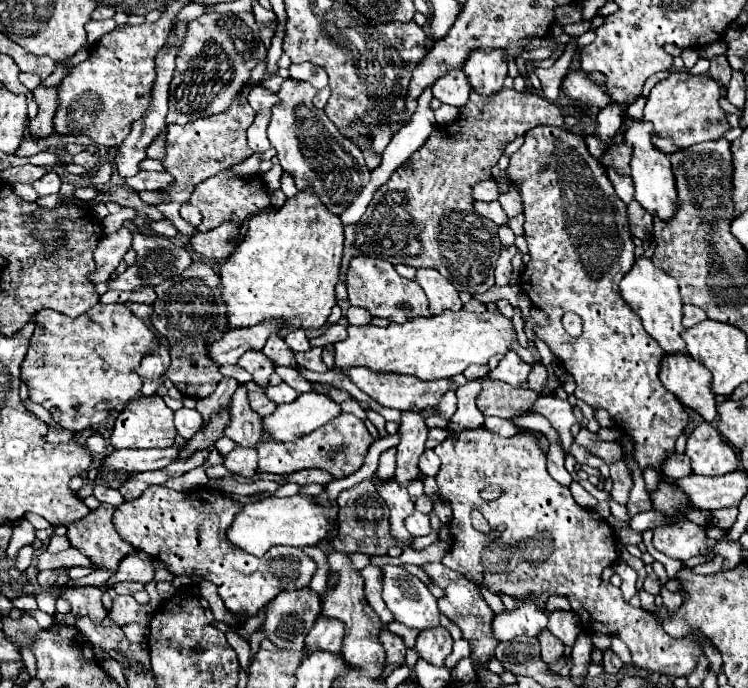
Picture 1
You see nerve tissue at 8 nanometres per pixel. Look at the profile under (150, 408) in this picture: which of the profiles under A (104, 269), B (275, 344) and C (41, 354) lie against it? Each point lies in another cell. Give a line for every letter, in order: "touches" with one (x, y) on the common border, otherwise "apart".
A: apart
B: apart
C: touches (129, 402)

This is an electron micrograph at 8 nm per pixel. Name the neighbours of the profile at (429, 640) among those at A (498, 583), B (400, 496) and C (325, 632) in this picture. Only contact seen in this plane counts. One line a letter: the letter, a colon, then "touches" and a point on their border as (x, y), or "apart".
A: apart
B: apart
C: apart

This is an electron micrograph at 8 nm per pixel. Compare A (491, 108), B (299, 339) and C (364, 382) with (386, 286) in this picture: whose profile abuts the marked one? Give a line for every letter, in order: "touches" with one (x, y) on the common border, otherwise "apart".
A: touches (369, 257)
B: apart
C: apart

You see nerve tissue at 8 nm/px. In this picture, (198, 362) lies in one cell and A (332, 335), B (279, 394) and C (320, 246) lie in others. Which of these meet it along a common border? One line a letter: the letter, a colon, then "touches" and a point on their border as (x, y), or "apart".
A: apart
B: apart
C: touches (223, 301)

